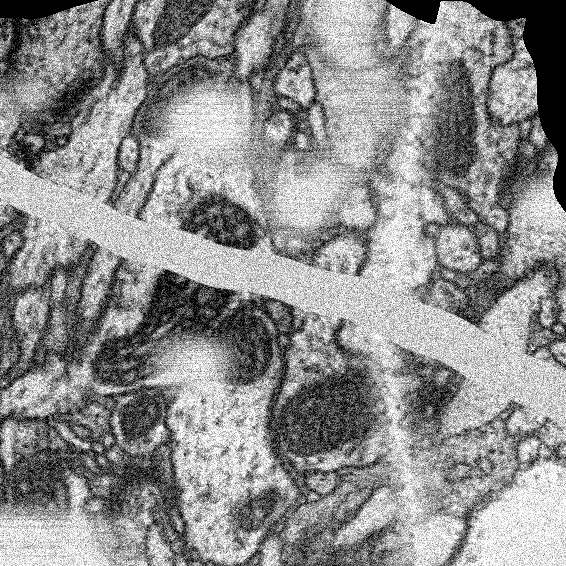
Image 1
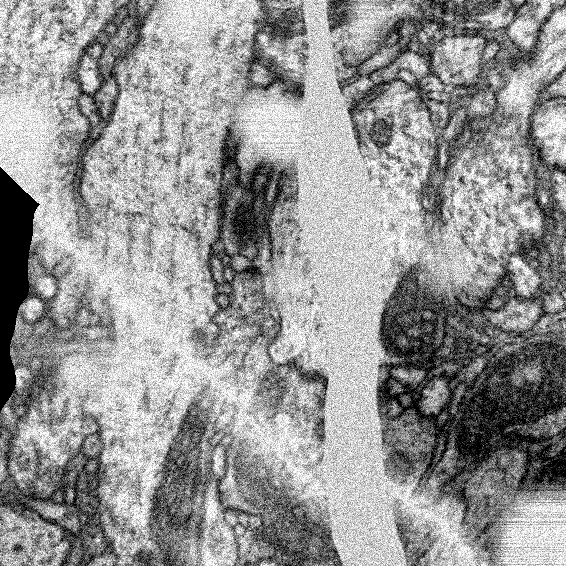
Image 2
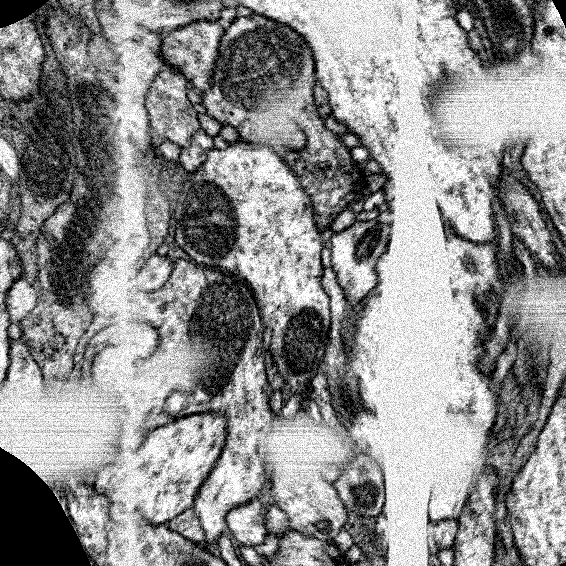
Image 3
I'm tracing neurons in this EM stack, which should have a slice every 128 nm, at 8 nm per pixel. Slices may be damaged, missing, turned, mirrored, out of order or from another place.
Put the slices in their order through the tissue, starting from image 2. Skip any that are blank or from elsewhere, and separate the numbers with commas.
2, 3, 1

